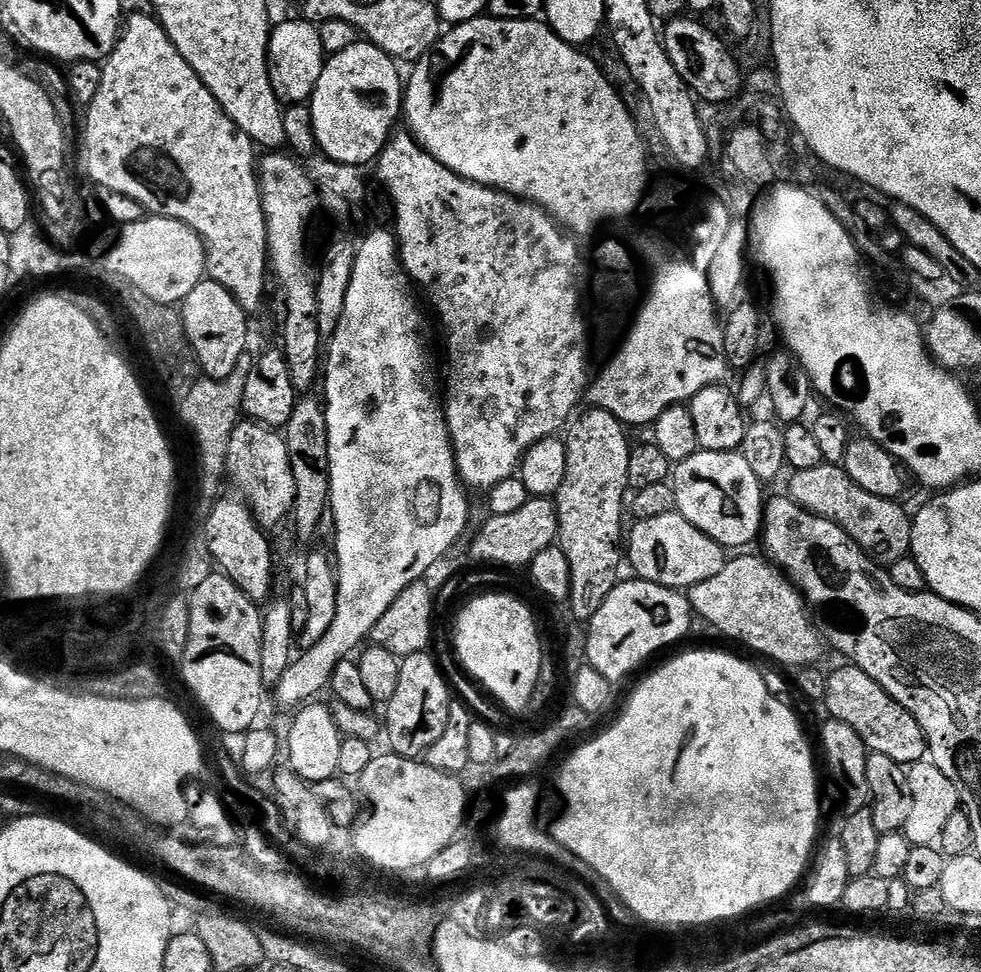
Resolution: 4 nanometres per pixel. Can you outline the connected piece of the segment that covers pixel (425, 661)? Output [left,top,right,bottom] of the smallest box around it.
[386,652,449,757]

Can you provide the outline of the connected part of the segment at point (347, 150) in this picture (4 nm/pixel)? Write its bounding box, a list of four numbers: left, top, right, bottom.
[310,42,405,166]

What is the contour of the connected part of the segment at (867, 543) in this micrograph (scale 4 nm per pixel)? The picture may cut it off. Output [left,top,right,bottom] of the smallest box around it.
[786,463,913,566]

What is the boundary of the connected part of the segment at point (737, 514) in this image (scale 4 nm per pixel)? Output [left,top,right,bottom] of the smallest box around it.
[670,450,766,550]

